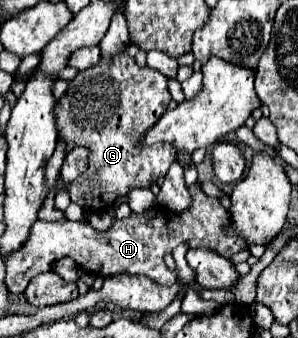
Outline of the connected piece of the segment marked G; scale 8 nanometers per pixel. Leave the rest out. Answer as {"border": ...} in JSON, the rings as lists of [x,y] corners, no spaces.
{"border":[[[117,52],[113,56],[103,56],[93,68],[79,72],[73,80],[69,80],[69,88],[61,100],[55,104],[55,126],[57,138],[63,140],[65,154],[69,154],[75,146],[87,148],[91,154],[87,158],[87,170],[79,174],[75,182],[67,186],[71,202],[79,204],[83,210],[101,212],[107,210],[117,198],[127,196],[133,188],[149,188],[157,178],[165,176],[169,166],[175,162],[175,150],[171,146],[141,146],[141,136],[155,126],[159,116],[167,110],[171,102],[171,94],[167,90],[167,78],[151,68],[139,68],[135,58],[127,52]]]}

